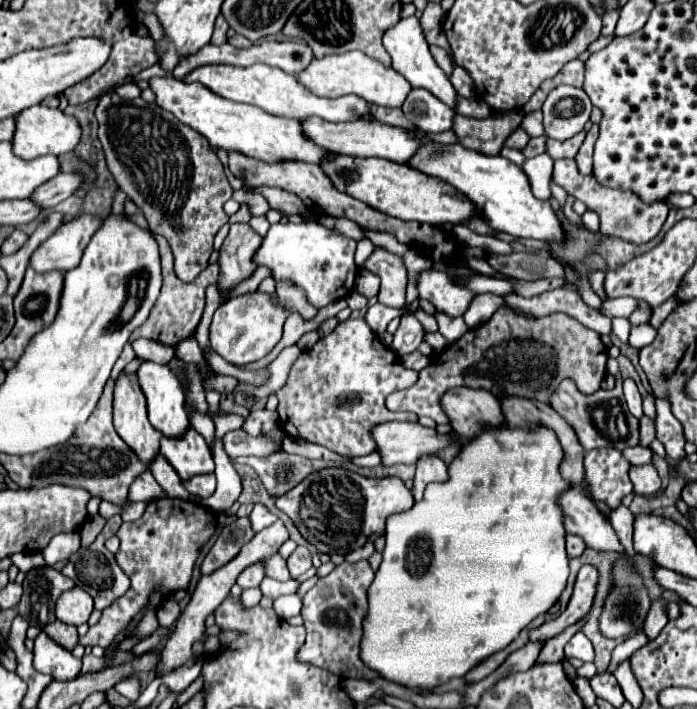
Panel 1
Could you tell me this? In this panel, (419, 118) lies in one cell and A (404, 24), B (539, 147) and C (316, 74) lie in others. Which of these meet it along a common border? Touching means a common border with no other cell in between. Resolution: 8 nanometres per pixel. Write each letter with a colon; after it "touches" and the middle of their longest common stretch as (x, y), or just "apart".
A: touches (435, 96)
B: apart
C: touches (406, 96)

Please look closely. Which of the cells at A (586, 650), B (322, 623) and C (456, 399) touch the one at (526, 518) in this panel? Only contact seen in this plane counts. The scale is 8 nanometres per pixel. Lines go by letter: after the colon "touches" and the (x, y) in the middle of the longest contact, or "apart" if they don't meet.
A: apart
B: touches (363, 631)
C: touches (483, 427)

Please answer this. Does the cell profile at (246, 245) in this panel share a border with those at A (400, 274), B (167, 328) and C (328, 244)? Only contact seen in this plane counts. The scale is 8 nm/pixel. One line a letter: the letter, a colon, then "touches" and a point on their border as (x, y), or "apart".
A: apart
B: touches (221, 272)
C: touches (254, 253)

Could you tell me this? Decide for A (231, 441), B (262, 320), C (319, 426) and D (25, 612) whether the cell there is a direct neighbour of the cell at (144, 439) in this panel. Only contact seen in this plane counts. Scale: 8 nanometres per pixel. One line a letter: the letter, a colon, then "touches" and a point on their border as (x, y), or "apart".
A: apart
B: apart
C: apart
D: apart

